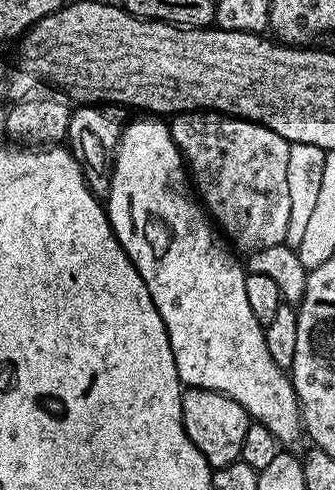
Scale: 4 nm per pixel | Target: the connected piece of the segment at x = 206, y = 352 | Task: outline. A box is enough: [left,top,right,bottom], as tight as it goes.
[107,116,303,444]

